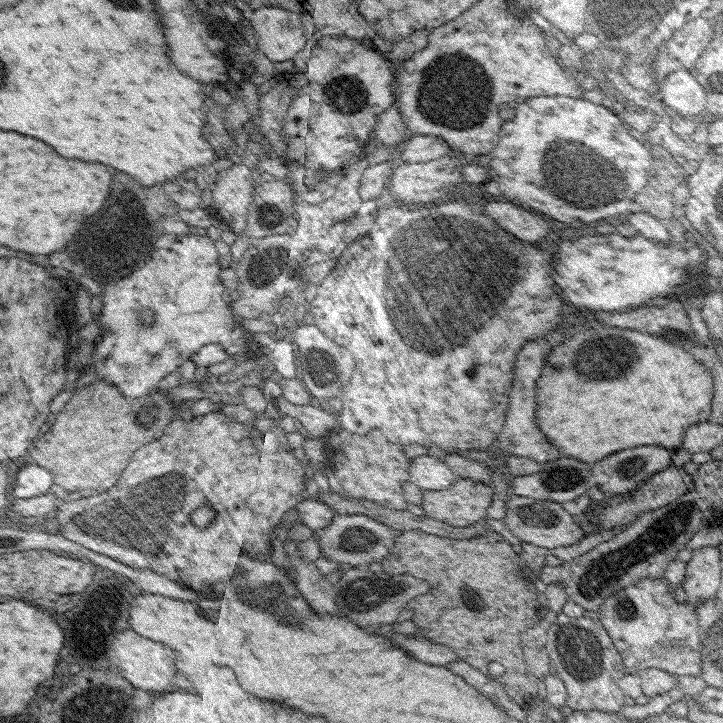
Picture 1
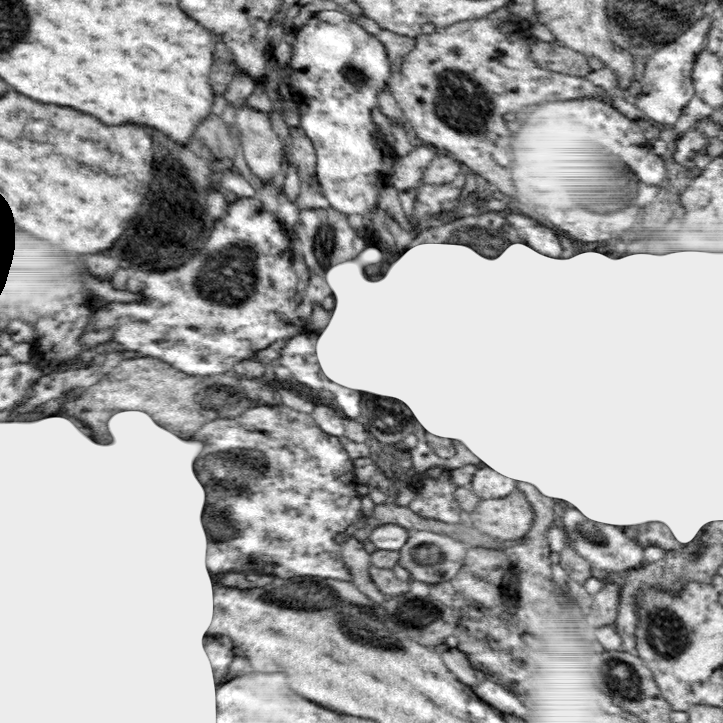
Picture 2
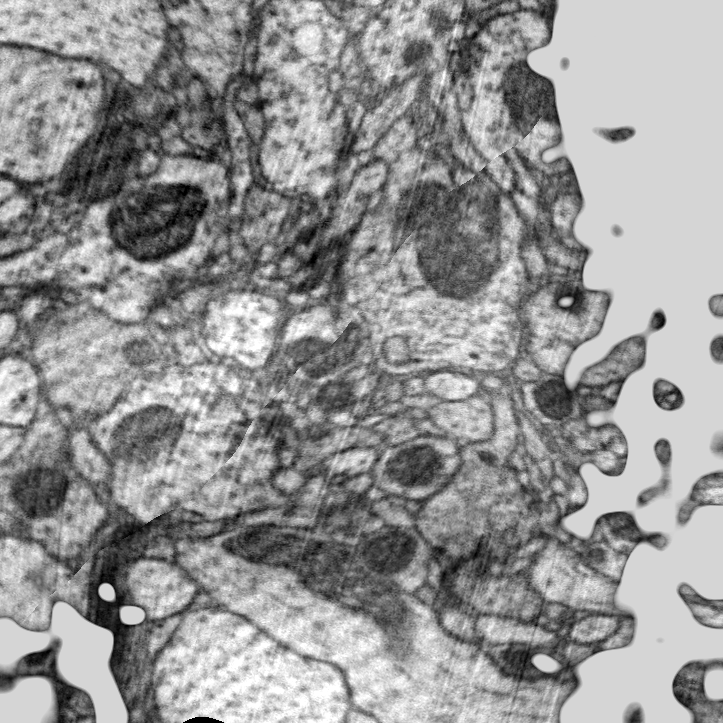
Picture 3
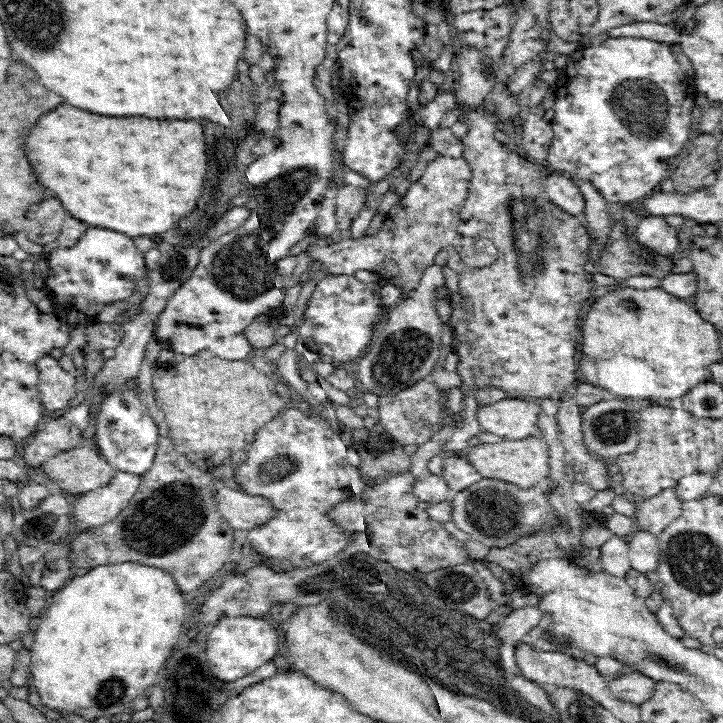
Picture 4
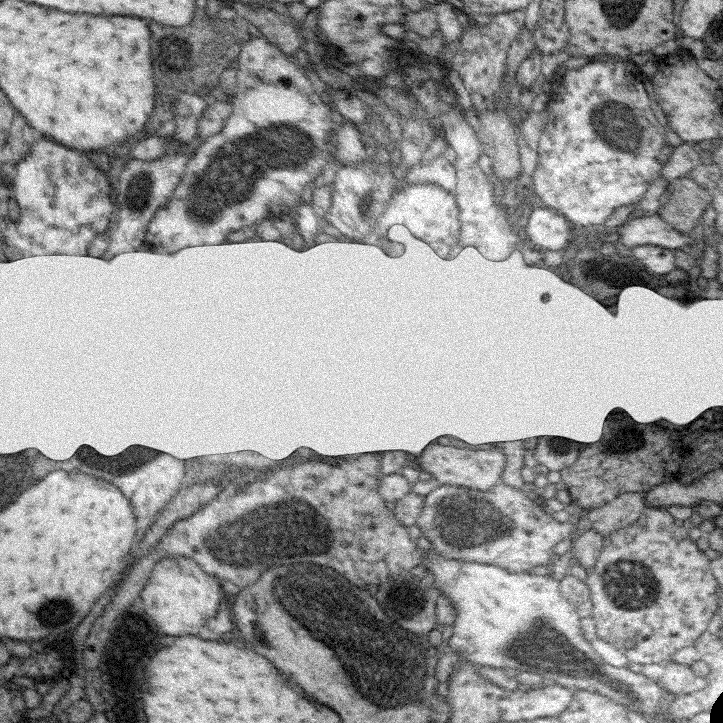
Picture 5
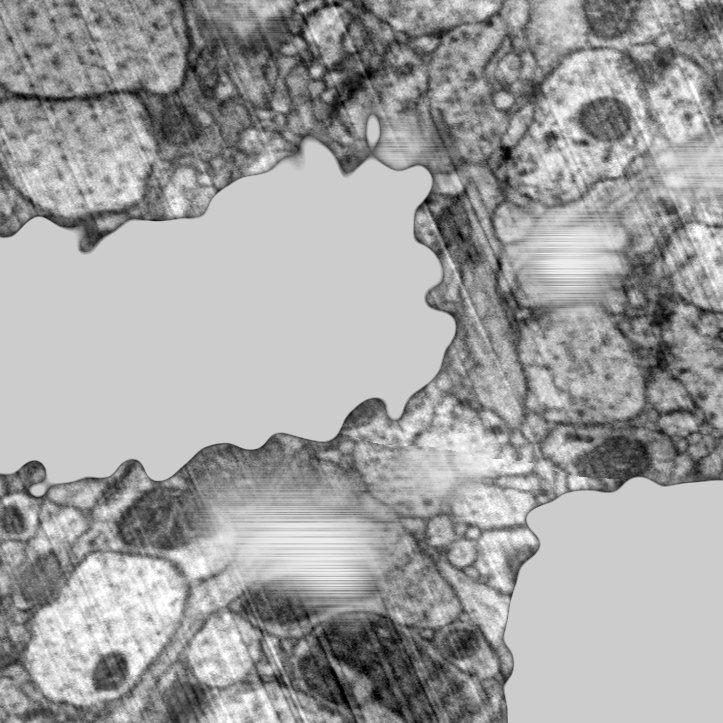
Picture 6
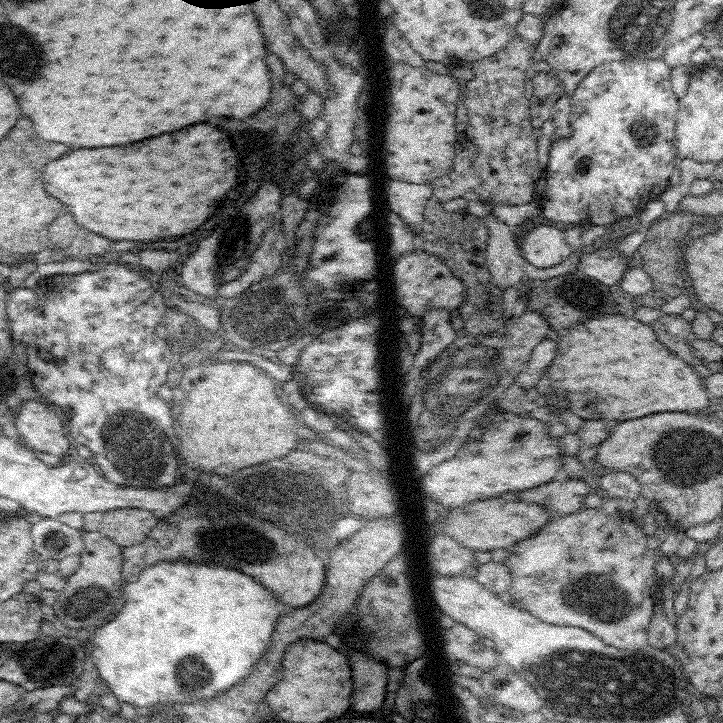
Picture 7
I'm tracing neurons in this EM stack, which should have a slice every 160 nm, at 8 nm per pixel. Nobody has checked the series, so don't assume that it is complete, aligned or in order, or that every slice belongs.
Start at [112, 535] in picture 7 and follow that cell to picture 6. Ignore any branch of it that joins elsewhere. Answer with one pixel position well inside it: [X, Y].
[76, 488]

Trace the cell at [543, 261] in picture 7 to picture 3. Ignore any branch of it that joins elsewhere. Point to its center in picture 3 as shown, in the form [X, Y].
[502, 169]

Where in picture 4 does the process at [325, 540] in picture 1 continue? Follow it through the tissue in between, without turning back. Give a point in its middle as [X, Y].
[495, 512]

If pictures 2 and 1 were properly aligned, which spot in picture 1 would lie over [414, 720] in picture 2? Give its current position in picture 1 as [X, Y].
[376, 708]

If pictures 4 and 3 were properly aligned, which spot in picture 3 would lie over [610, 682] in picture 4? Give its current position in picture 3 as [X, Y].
[562, 630]

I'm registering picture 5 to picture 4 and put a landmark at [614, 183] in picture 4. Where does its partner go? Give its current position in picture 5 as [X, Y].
[601, 214]

